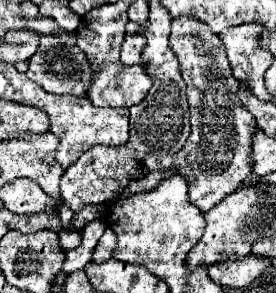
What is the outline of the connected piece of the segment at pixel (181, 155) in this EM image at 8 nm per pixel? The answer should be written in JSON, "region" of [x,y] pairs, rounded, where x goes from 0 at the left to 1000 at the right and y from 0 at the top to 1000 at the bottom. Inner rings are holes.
{"region":[[[652,55],[623,68],[623,109],[616,109],[616,164],[645,191],[652,212],[652,253],[674,280],[674,328],[688,362],[688,464],[674,478],[674,498],[623,526],[623,532],[580,532],[558,546],[558,526],[536,526],[522,539],[522,567],[536,580],[623,580],[638,573],[645,594],[659,594],[681,614],[681,689],[703,696],[725,724],[761,717],[783,703],[812,669],[841,662],[906,594],[913,594],[913,539],[899,519],[913,519],[913,451],[928,451],[928,410],[920,396],[870,355],[862,341],[862,273],[841,259],[833,218],[819,205],[812,150],[797,150],[790,123],[746,96],[732,68],[710,68],[696,55]]]}

